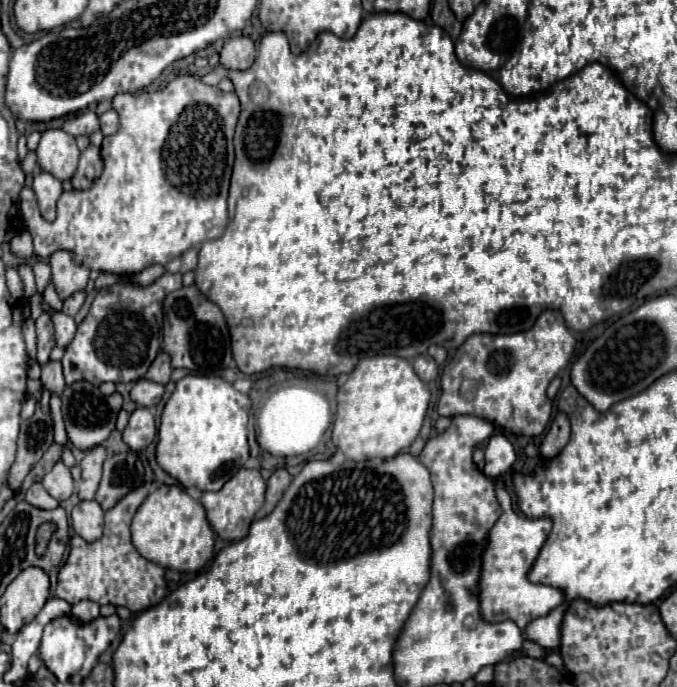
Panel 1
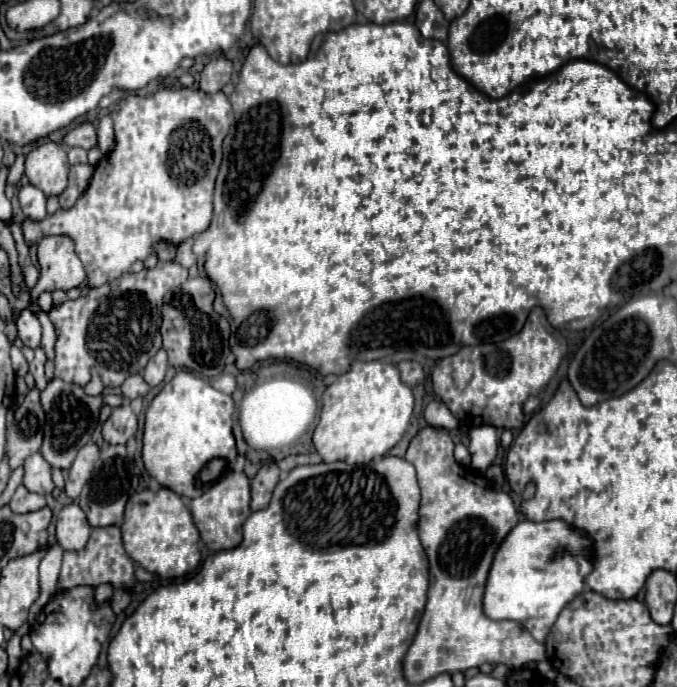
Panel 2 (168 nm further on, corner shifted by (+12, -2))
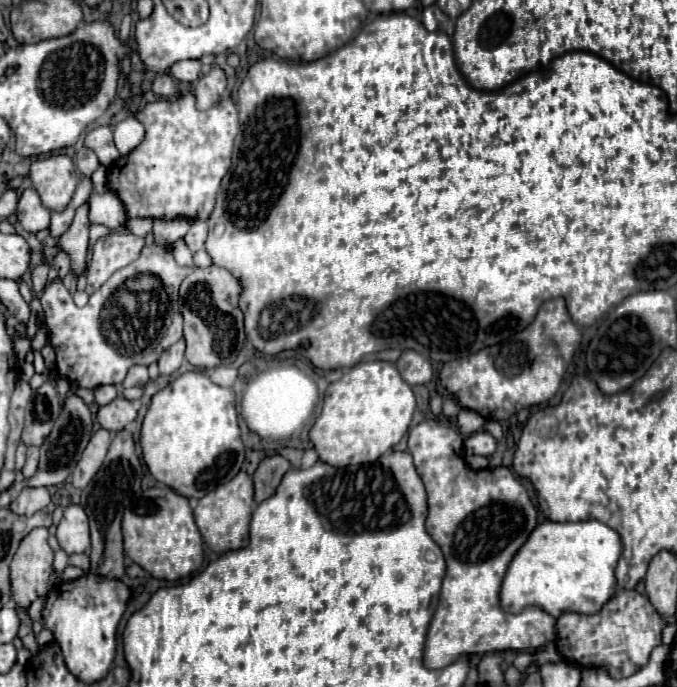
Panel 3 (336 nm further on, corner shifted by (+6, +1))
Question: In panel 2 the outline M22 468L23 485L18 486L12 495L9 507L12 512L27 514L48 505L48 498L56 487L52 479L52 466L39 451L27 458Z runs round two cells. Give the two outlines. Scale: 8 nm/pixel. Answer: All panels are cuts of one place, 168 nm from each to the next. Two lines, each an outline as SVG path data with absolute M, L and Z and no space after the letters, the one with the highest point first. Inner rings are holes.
M38 451L25 460L23 467L23 486L30 492L41 494L50 498L54 491L55 484L52 479L52 466L45 460Z
M20 485L16 489L16 492L14 492L14 495L12 495L9 507L11 508L12 512L27 514L27 512L41 510L48 504L48 498L41 496L41 494L30 492L25 486Z

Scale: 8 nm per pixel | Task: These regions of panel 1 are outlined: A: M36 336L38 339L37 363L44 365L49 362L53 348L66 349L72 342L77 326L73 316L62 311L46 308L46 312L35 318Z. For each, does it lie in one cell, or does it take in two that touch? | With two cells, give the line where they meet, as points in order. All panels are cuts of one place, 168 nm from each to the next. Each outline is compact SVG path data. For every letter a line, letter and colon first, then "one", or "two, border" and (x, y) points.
A: two, border (46, 312), (53, 325), (54, 341), (57, 346)

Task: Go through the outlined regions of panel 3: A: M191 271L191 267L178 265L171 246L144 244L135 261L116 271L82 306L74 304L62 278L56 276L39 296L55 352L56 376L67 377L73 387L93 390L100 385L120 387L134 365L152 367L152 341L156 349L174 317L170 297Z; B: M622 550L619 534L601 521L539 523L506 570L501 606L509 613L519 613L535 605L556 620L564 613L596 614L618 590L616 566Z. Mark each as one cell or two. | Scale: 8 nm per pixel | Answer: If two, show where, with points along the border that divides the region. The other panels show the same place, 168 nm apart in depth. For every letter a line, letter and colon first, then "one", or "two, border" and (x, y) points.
A: one
B: one

